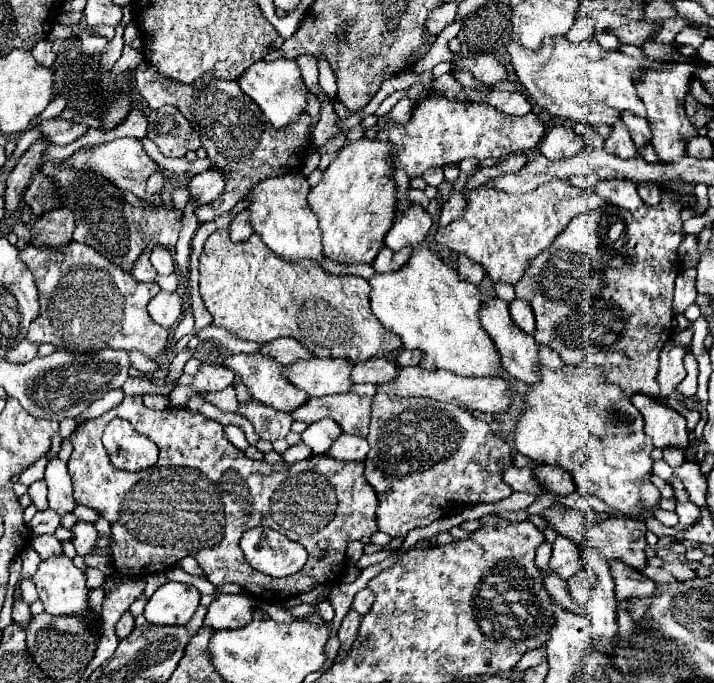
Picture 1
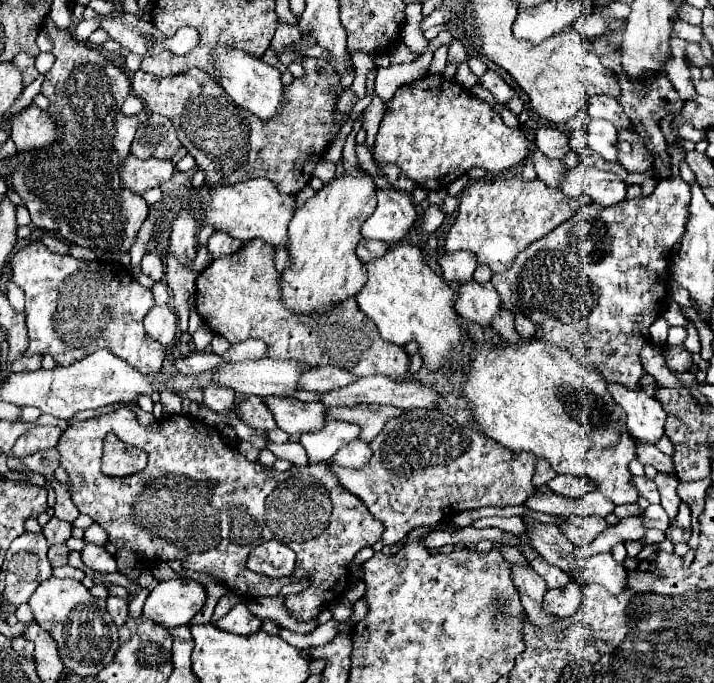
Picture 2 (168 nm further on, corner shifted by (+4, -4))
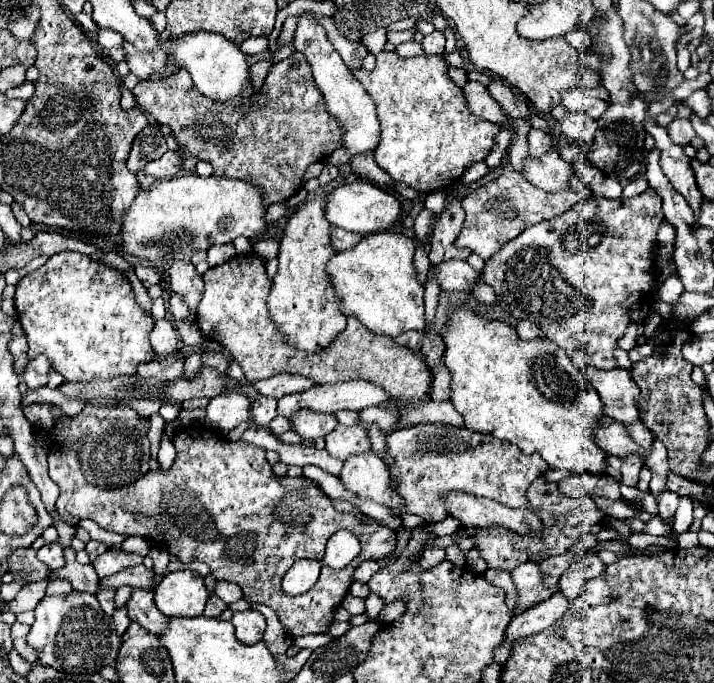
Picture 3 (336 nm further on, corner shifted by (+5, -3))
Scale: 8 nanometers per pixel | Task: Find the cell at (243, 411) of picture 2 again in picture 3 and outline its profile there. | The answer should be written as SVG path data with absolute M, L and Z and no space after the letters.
M258 396L252 404L252 420L258 426L268 426L278 414L276 414L276 398L268 398L268 396Z

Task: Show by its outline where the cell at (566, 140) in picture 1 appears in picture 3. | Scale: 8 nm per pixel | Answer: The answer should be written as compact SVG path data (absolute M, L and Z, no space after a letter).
M530 128L530 132L528 132L528 154L538 158L538 156L542 156L542 152L546 152L550 148L552 148L552 138L542 130Z

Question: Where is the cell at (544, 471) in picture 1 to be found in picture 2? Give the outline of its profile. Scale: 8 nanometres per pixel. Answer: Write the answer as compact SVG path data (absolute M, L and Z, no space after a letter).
M557 475L553 477L547 487L557 493L557 495L565 495L565 497L583 497L587 493L591 493L591 483L583 477L575 477L575 475Z

